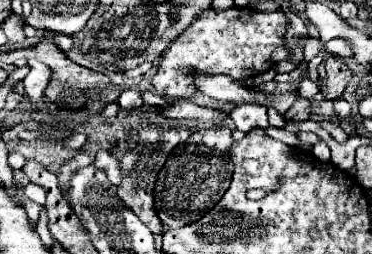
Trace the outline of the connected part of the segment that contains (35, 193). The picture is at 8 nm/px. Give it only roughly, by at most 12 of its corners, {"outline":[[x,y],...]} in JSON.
{"outline":[[32,185],[24,187],[26,199],[40,206],[45,204],[44,189]]}

